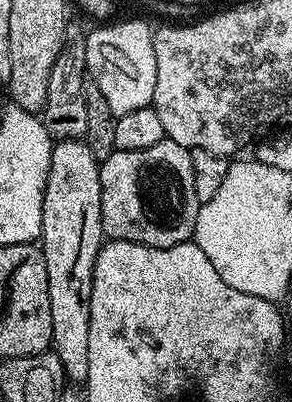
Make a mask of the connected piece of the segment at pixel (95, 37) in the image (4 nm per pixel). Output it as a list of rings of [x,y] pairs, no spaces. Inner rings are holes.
[[[146,19],[120,20],[103,24],[103,29],[85,34],[86,72],[89,80],[100,87],[100,95],[104,95],[108,107],[112,107],[115,118],[150,105],[156,91],[156,51],[154,29],[149,25],[151,22]]]

